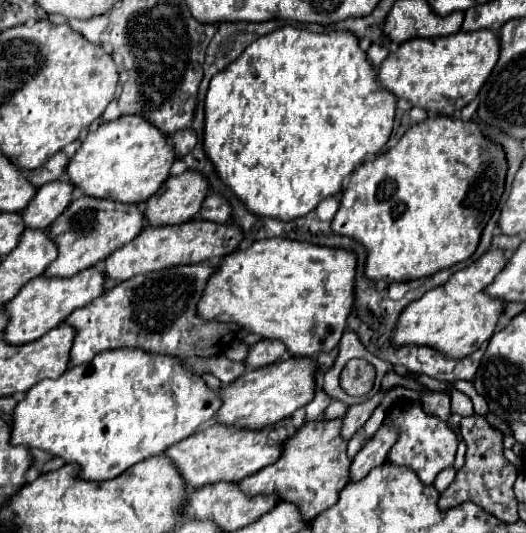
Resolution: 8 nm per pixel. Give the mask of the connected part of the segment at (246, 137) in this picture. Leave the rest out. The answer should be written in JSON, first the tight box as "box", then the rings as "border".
{"box":[203,25,395,221],"border":[[[291,25],[273,31],[269,35],[259,37],[255,43],[251,43],[229,67],[219,71],[211,83],[209,91],[205,95],[205,131],[203,131],[203,149],[207,159],[213,163],[217,177],[221,179],[223,185],[227,185],[233,195],[245,205],[249,213],[255,217],[269,217],[269,219],[279,219],[279,221],[293,221],[297,217],[307,215],[313,211],[319,201],[335,195],[337,191],[343,189],[343,181],[347,175],[357,167],[357,163],[363,163],[367,159],[373,159],[375,153],[387,143],[391,129],[393,129],[393,117],[395,117],[395,97],[387,93],[385,89],[379,87],[373,67],[367,61],[365,51],[359,49],[359,41],[353,33],[349,31],[333,31],[333,33],[309,33],[295,29]]]}

